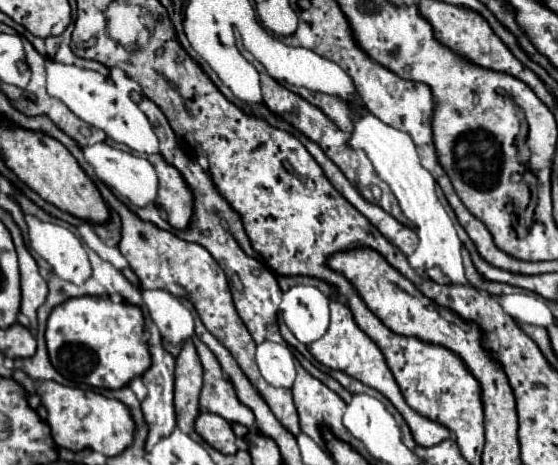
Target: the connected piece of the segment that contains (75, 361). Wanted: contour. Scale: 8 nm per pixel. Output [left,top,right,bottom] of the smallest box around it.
[45,295,151,389]

